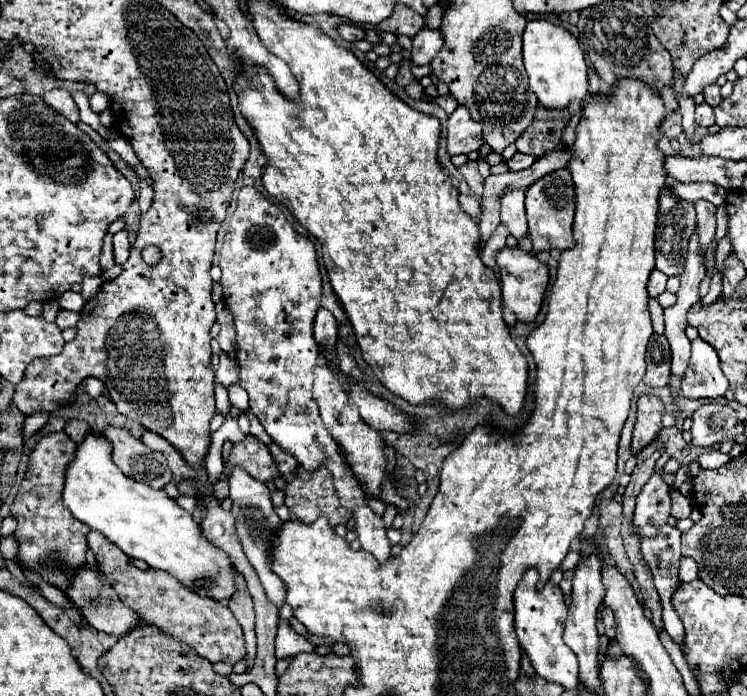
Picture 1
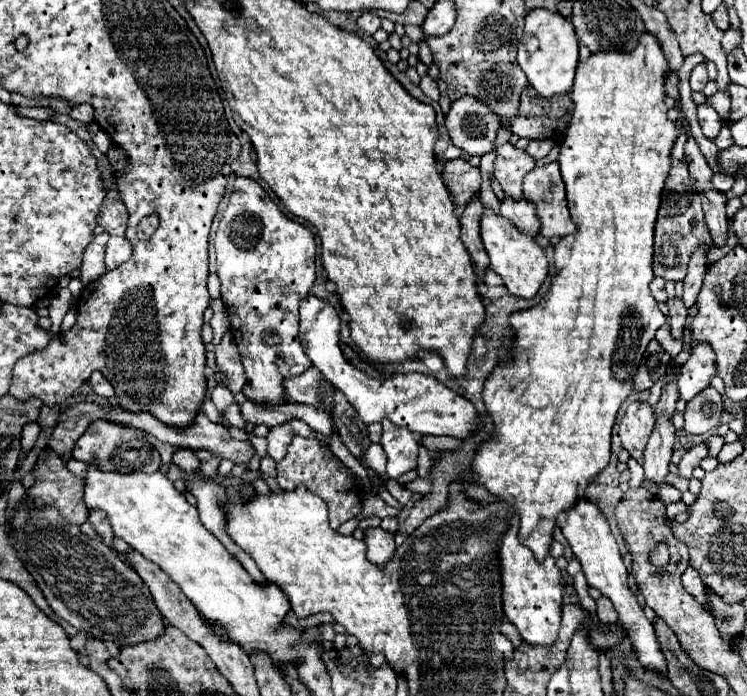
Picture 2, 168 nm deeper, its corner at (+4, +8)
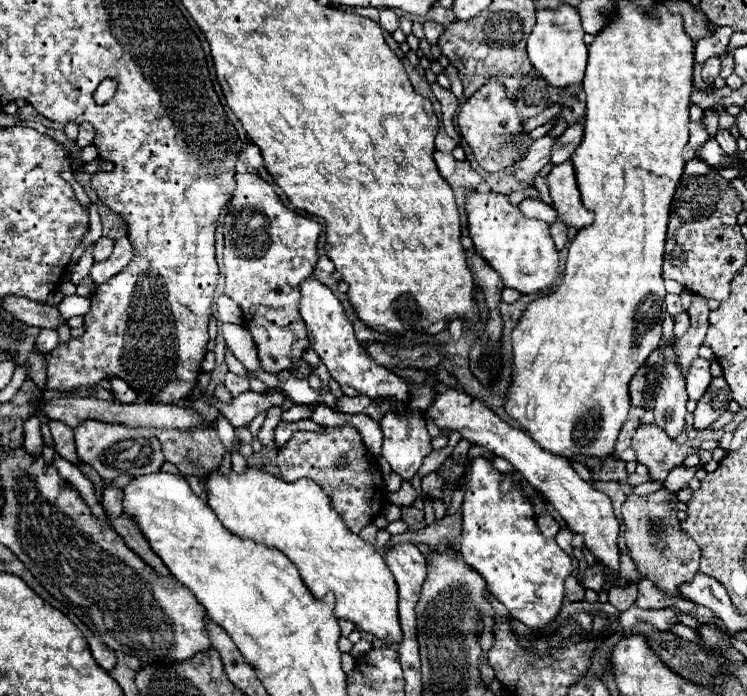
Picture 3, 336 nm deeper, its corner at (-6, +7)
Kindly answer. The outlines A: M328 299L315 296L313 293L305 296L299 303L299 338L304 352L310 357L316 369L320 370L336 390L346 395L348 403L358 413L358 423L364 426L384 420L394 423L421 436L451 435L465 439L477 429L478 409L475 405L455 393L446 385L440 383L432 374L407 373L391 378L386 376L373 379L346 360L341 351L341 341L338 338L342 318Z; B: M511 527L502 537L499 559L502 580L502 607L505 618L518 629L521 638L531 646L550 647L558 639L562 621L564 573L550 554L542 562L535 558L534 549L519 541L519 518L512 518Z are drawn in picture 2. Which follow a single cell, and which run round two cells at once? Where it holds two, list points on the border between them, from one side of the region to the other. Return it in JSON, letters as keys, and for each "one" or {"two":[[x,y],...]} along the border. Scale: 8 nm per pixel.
{"A":"one","B":"one"}

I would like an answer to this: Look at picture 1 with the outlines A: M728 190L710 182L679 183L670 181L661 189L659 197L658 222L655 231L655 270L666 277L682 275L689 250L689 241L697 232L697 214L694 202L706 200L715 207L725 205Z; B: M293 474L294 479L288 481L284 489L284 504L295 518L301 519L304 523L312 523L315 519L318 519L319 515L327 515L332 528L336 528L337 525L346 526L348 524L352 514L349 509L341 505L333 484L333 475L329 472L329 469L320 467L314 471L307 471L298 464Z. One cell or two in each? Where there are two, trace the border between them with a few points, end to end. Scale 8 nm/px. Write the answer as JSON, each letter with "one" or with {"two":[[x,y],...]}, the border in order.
{"A":{"two":[[668,185],[675,196],[693,202]]},"B":"one"}

